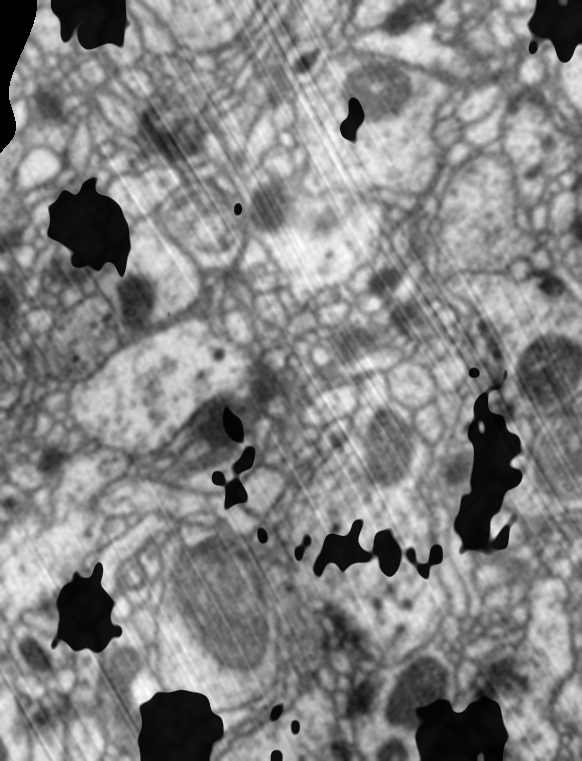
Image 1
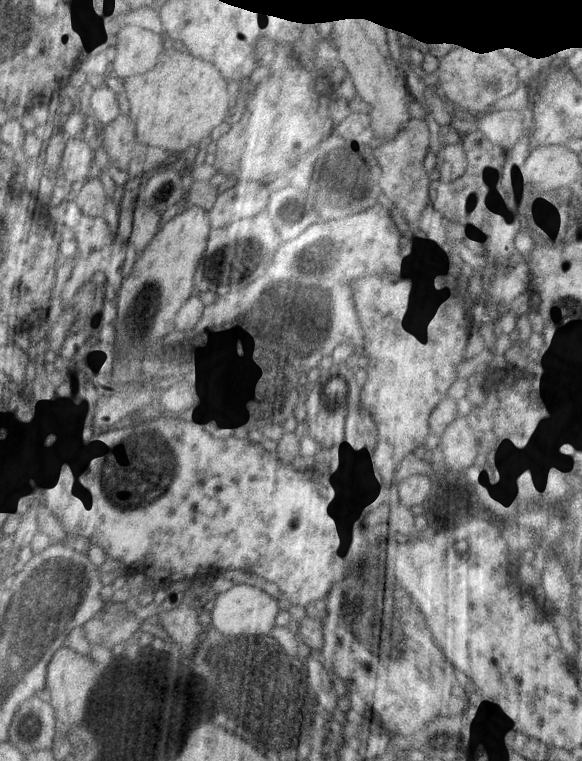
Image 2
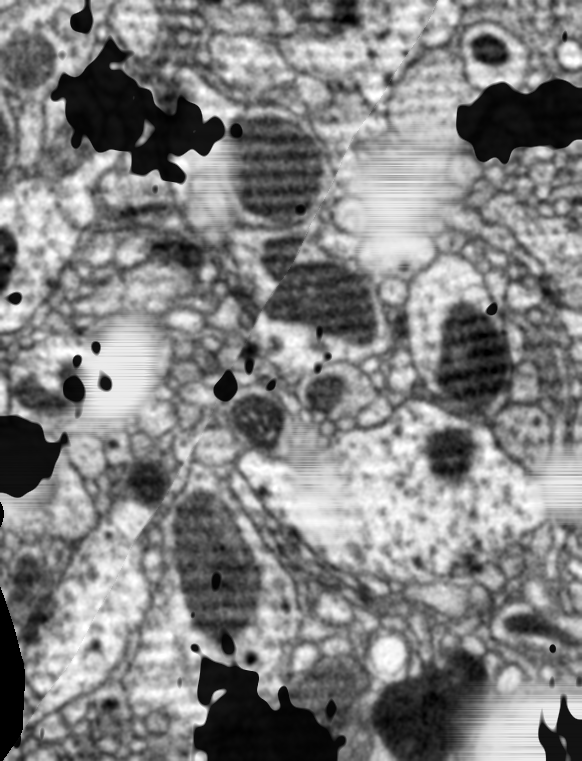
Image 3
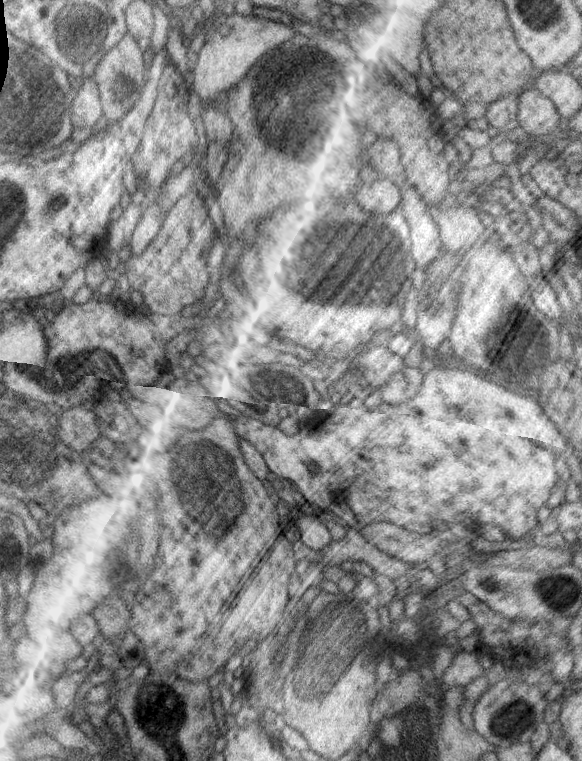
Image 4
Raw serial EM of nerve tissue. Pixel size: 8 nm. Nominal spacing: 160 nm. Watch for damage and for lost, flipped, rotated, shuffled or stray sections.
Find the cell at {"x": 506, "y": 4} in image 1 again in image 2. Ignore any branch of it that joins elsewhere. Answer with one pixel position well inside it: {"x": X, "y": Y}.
{"x": 471, "y": 79}

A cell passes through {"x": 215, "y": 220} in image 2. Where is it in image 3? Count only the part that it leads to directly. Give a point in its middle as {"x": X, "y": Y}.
{"x": 349, "y": 213}

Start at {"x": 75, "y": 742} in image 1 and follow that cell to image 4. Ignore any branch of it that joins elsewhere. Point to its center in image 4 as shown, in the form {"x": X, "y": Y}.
{"x": 459, "y": 746}

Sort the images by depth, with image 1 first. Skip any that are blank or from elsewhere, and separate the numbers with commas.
1, 4, 3, 2

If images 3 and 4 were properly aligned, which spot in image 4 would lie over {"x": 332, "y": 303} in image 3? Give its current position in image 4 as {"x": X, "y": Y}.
{"x": 357, "y": 267}

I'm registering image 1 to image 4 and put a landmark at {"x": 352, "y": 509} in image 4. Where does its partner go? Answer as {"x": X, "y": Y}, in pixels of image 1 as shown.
{"x": 220, "y": 457}

